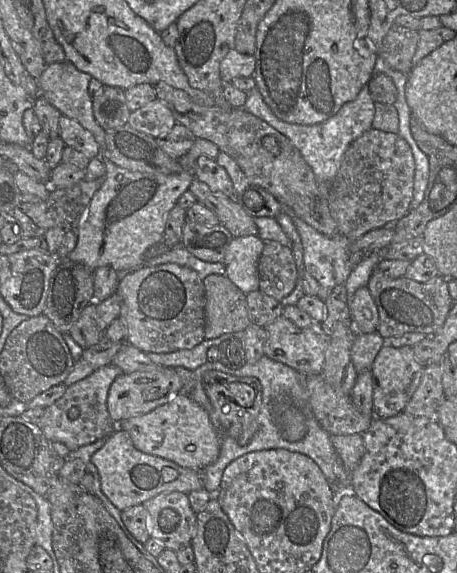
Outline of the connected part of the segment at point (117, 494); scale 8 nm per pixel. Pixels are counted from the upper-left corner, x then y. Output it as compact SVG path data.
M120 428L106 439L90 461L98 470L102 492L120 511L142 504L165 491L189 493L204 486L199 470L185 468L168 459L138 450L129 434Z

